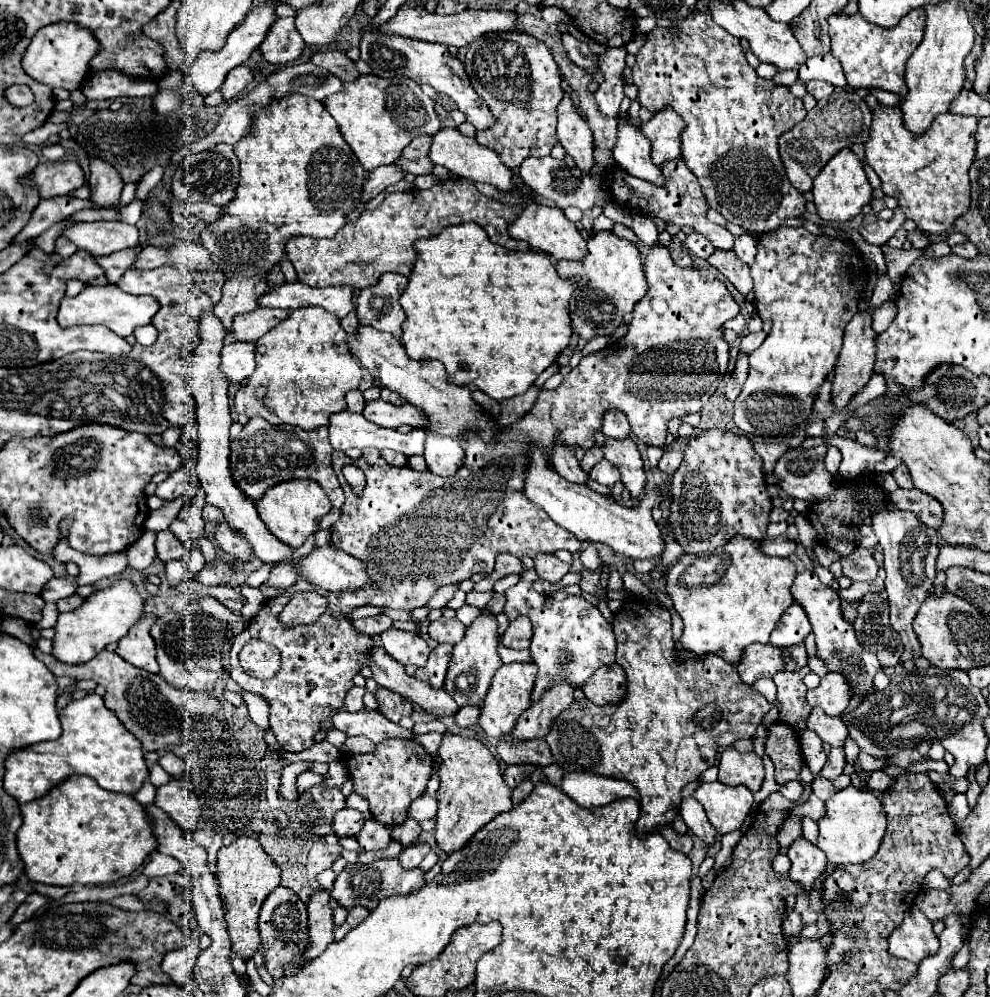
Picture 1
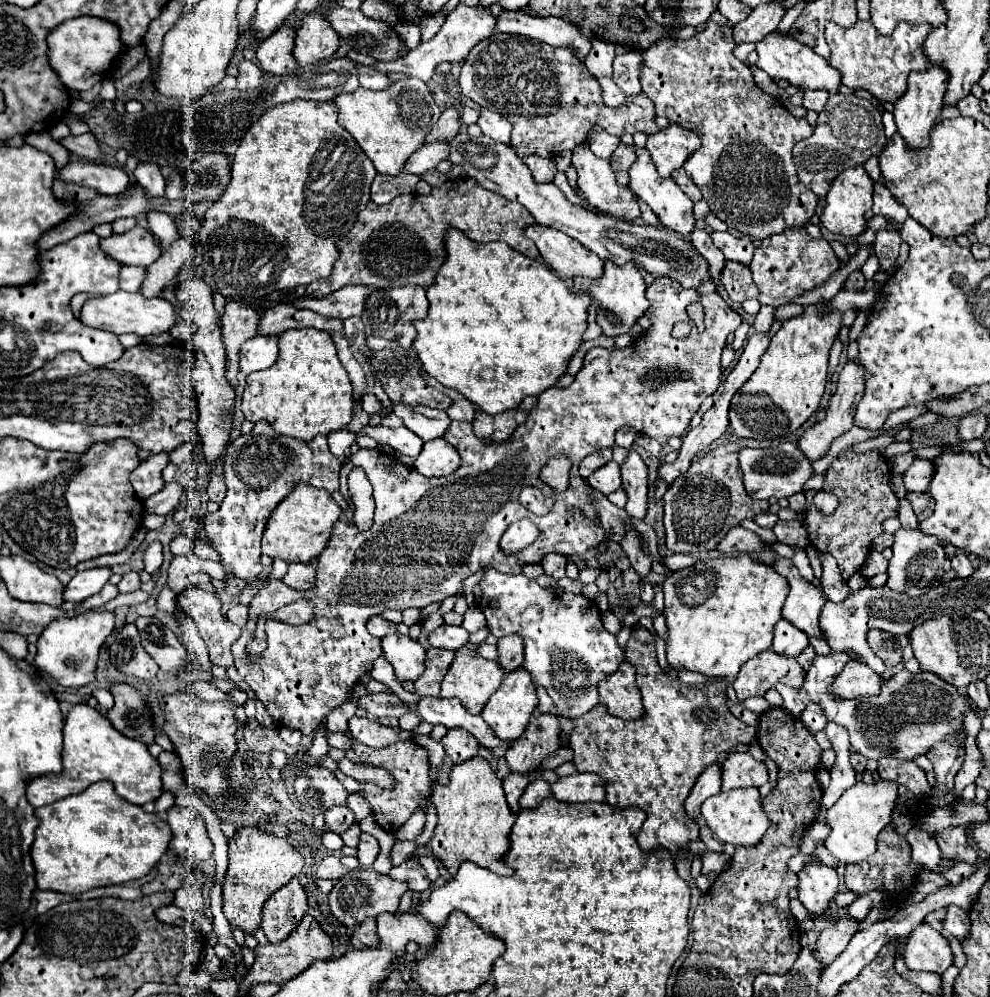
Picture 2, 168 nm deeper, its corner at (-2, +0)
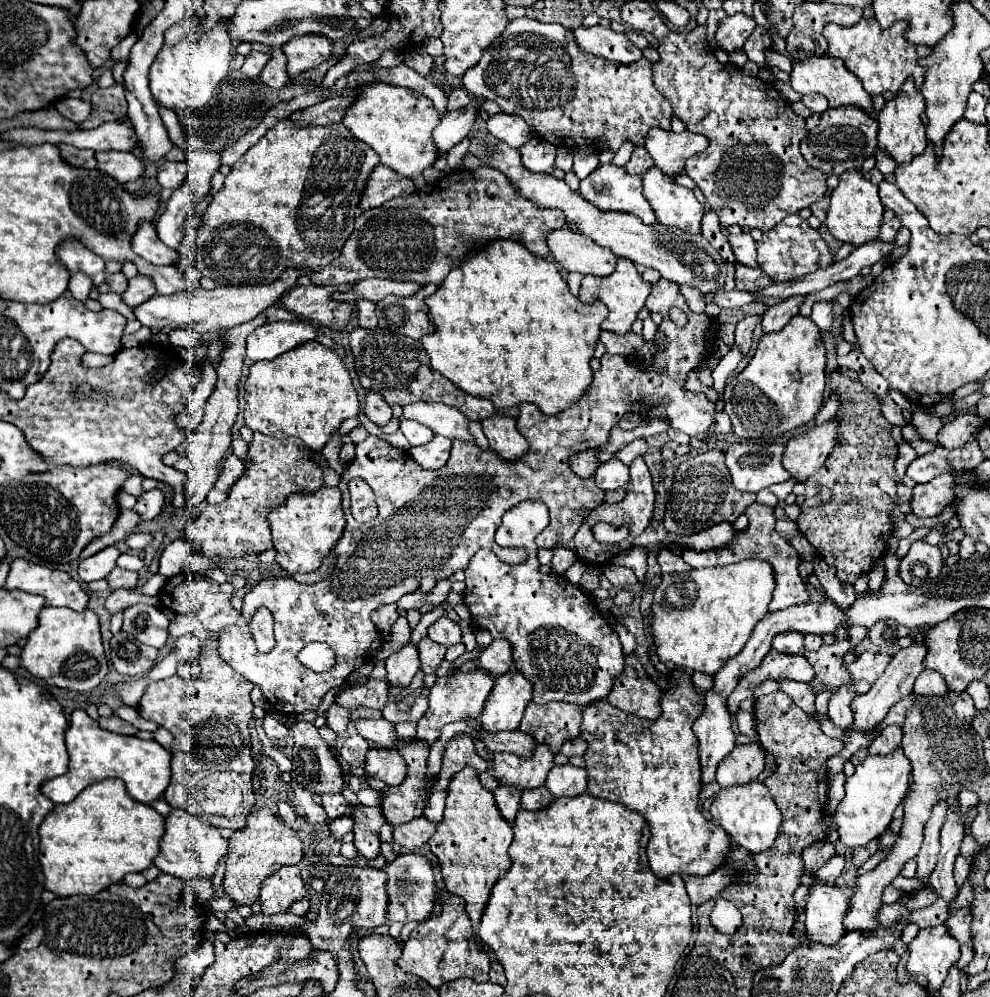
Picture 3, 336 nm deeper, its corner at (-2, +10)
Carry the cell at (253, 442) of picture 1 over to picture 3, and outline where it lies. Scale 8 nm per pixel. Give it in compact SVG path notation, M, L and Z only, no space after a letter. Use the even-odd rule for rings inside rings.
M255 433L255 441L249 445L249 459L251 463L247 465L245 473L233 483L227 501L223 501L221 505L207 505L201 511L201 515L185 529L185 539L189 543L191 555L201 555L213 561L217 567L233 559L241 559L245 555L259 555L271 549L273 541L271 541L271 529L269 529L269 519L267 519L269 511L281 505L293 493L305 495L305 491L313 493L323 487L323 471L311 461L311 451L303 447L301 441L297 439L279 441L279 439L271 439L271 437L263 437L261 433Z

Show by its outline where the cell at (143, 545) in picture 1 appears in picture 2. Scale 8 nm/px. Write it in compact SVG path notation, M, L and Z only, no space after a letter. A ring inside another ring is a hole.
M129 571L129 573L123 575L123 579L121 579L121 583L117 585L117 589L119 589L121 593L131 593L131 591L137 591L139 585L141 585L139 573L137 573L137 571Z

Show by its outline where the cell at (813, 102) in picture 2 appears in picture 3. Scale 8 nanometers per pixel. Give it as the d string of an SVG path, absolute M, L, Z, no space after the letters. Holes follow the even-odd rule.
M813 93L813 95L803 95L801 101L803 101L803 105L809 107L813 113L825 113L825 111L829 109L827 99L821 97L821 95L815 95L815 93Z

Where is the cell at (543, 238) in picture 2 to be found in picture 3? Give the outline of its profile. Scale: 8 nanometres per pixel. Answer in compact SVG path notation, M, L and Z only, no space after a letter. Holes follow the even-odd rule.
M557 229L549 233L547 245L555 261L567 271L577 271L581 275L595 277L607 277L615 271L617 257L583 233Z

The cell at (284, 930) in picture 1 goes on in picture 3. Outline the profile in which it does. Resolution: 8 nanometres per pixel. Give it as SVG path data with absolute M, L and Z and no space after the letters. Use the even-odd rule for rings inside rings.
M291 865L271 873L271 877L263 881L259 901L265 915L275 915L275 913L285 913L287 907L303 899L305 893L307 891L305 891L305 883L301 879L299 867Z

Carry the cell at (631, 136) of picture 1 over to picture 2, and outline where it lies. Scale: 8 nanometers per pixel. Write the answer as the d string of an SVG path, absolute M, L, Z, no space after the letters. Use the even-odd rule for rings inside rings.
M635 149L635 163L629 167L629 189L641 197L661 219L661 223L681 235L689 235L693 231L695 219L693 219L693 203L689 197L679 189L679 185L671 177L661 177L655 171L655 165L651 163L651 155L647 149Z

